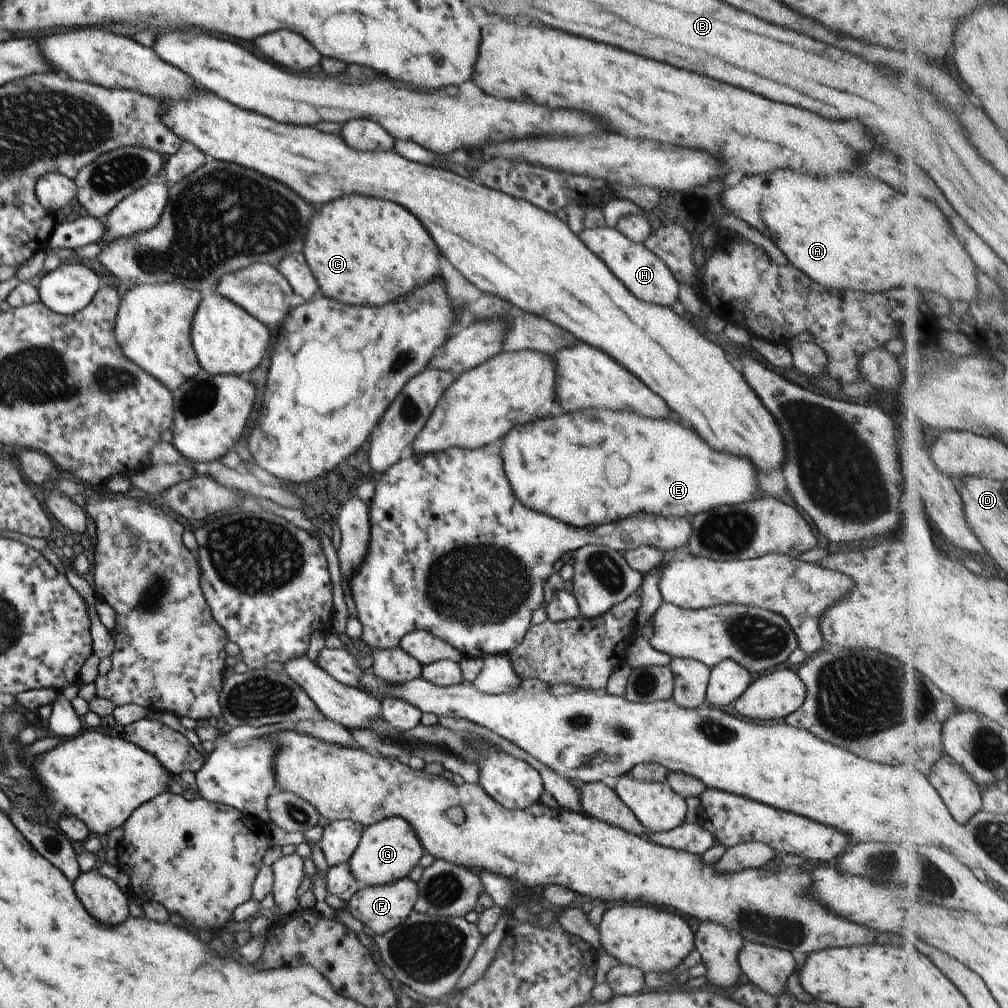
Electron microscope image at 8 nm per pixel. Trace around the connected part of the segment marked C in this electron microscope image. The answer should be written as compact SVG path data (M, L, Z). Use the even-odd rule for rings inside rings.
M341 196L329 204L319 206L315 216L309 218L305 232L303 256L323 296L339 300L343 304L367 304L381 306L409 292L411 288L425 284L439 272L437 248L429 234L423 230L419 220L405 208L379 198L369 196Z

